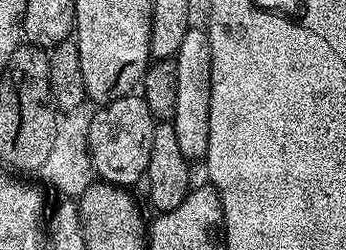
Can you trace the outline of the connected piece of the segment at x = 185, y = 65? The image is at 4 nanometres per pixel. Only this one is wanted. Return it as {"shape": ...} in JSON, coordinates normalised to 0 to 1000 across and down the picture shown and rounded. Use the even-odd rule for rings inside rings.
{"shape":[[[546,108],[503,232],[514,284],[514,412],[491,496],[514,540],[514,592],[546,648],[598,632],[607,572],[607,172],[587,112]]]}

